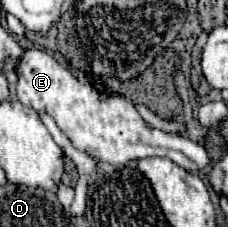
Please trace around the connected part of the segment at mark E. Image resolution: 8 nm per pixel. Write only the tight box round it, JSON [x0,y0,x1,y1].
[16,47,210,173]

